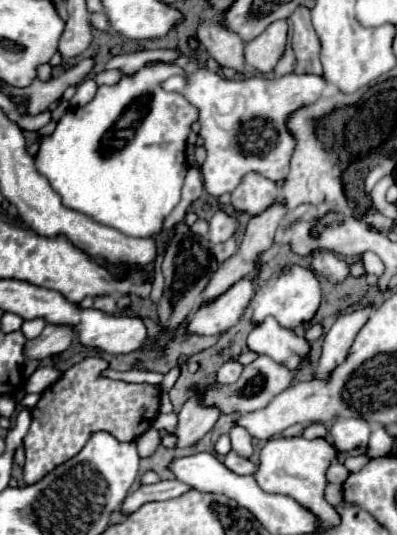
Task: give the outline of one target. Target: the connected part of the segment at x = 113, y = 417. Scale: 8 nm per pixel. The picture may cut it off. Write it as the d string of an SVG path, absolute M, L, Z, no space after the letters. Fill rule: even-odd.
M99 356L83 358L79 364L65 370L61 378L41 394L37 406L31 410L29 432L23 438L25 484L41 480L41 476L51 472L51 468L79 454L95 432L105 430L121 442L133 442L147 428L151 428L153 420L159 414L159 386L111 380L107 376L101 376L101 372L107 368L109 364Z

